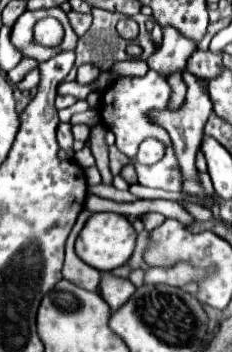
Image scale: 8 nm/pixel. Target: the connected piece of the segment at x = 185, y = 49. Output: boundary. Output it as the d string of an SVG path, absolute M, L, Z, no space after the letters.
M172 25L162 27L162 33L164 33L164 43L148 59L150 69L160 71L160 75L168 75L172 71L182 71L188 55L192 55L192 51L196 51L196 43L190 37L182 35Z

